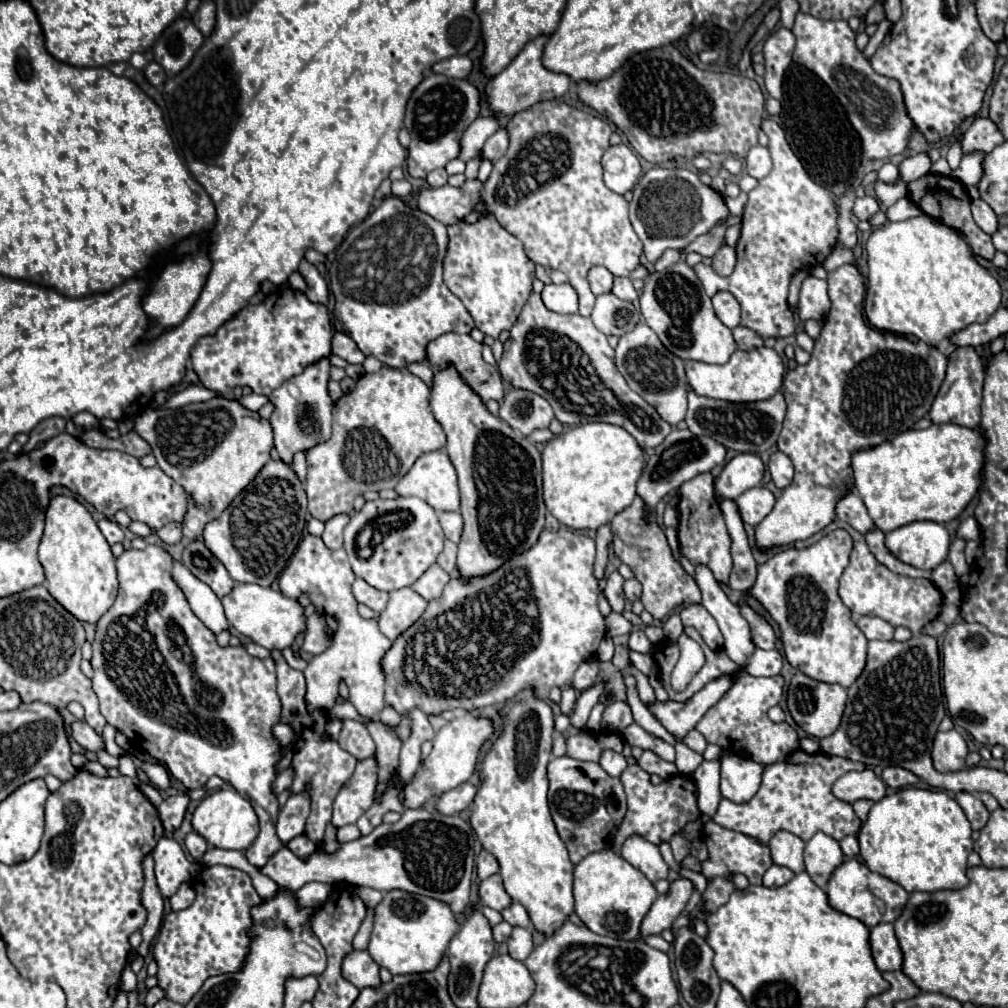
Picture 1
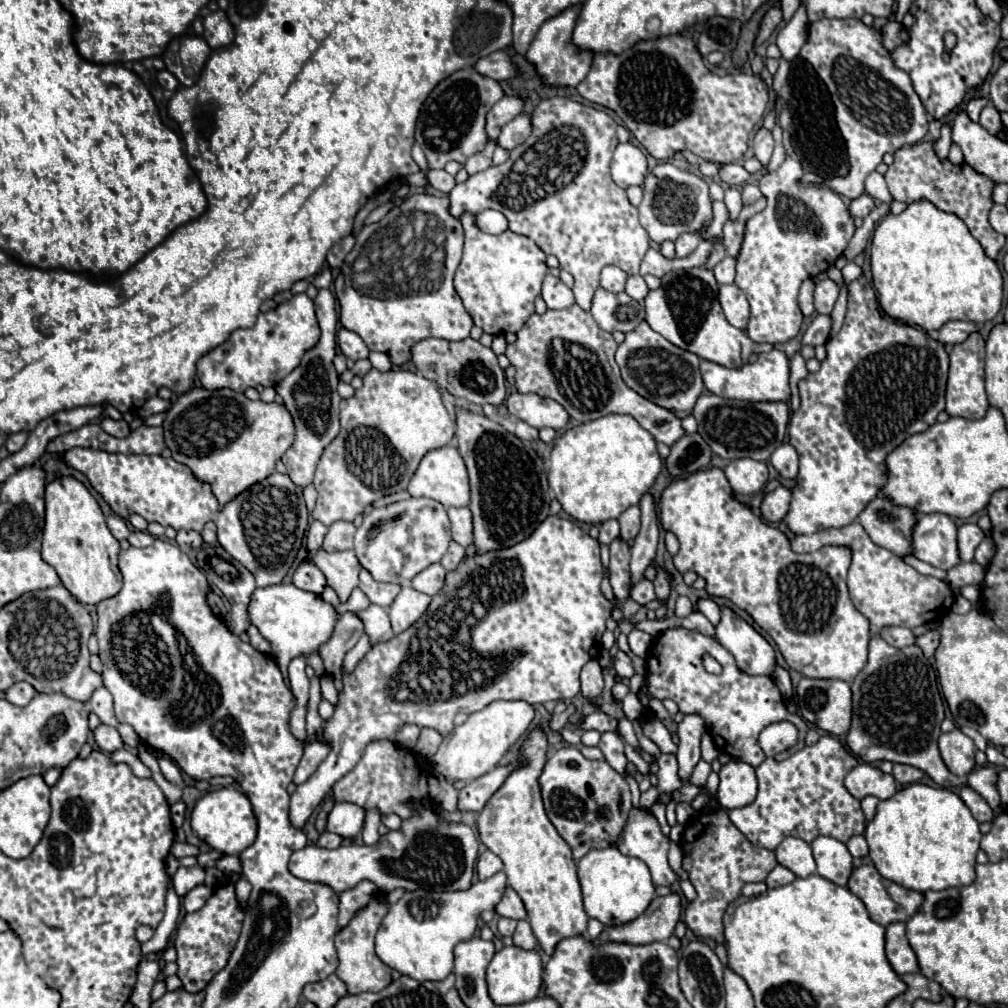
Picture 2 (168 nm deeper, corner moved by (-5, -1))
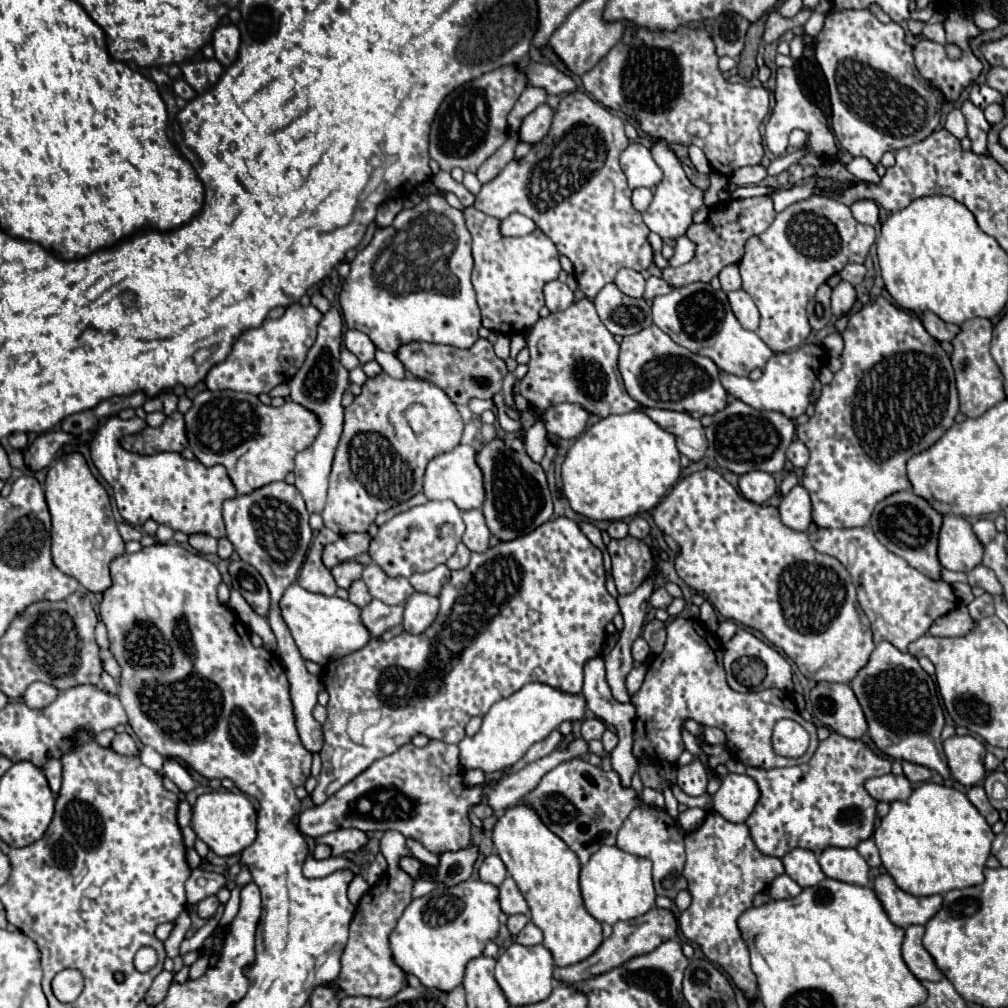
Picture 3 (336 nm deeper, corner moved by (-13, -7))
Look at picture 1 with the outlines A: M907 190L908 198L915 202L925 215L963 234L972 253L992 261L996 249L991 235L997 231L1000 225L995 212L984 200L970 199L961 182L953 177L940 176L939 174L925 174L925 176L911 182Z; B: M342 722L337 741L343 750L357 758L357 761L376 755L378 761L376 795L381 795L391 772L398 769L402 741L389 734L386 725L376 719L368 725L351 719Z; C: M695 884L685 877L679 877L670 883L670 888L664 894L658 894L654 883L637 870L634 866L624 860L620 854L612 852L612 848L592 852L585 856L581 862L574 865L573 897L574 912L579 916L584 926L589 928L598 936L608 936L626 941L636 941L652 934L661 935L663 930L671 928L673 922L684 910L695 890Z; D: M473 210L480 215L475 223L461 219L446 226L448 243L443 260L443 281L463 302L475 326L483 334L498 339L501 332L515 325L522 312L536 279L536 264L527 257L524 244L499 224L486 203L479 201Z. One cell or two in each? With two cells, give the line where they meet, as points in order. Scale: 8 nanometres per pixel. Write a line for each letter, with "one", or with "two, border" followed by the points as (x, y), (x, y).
A: two, border (970, 199), (969, 208), (972, 219), (990, 235)
B: two, border (366, 725), (365, 727), (374, 742), (376, 754)
C: two, border (658, 894), (642, 918), (639, 928), (642, 937)
D: one

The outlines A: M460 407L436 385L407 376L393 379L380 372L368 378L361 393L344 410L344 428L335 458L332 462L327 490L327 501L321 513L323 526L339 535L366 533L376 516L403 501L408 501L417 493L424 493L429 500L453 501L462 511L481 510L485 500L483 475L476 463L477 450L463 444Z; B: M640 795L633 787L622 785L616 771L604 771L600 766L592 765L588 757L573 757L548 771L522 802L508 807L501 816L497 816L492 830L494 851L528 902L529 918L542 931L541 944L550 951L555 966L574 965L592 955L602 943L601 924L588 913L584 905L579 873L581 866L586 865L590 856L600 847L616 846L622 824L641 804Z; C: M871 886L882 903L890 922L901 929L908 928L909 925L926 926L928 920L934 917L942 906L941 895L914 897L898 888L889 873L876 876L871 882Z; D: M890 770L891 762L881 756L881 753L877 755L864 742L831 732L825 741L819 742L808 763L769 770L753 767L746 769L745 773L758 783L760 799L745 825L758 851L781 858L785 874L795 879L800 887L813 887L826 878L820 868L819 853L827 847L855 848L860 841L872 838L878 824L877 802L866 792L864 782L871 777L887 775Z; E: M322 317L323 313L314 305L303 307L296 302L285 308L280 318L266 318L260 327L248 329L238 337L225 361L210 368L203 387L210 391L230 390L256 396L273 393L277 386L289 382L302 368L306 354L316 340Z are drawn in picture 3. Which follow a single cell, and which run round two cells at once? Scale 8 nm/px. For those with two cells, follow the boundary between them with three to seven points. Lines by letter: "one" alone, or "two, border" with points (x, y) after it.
A: two, border (462, 443), (434, 456), (427, 463), (422, 478), (422, 491)
B: two, border (522, 802), (527, 803), (539, 818), (565, 842), (576, 855), (581, 865)
C: one
D: two, border (818, 856), (809, 848), (796, 846), (780, 857)
E: one

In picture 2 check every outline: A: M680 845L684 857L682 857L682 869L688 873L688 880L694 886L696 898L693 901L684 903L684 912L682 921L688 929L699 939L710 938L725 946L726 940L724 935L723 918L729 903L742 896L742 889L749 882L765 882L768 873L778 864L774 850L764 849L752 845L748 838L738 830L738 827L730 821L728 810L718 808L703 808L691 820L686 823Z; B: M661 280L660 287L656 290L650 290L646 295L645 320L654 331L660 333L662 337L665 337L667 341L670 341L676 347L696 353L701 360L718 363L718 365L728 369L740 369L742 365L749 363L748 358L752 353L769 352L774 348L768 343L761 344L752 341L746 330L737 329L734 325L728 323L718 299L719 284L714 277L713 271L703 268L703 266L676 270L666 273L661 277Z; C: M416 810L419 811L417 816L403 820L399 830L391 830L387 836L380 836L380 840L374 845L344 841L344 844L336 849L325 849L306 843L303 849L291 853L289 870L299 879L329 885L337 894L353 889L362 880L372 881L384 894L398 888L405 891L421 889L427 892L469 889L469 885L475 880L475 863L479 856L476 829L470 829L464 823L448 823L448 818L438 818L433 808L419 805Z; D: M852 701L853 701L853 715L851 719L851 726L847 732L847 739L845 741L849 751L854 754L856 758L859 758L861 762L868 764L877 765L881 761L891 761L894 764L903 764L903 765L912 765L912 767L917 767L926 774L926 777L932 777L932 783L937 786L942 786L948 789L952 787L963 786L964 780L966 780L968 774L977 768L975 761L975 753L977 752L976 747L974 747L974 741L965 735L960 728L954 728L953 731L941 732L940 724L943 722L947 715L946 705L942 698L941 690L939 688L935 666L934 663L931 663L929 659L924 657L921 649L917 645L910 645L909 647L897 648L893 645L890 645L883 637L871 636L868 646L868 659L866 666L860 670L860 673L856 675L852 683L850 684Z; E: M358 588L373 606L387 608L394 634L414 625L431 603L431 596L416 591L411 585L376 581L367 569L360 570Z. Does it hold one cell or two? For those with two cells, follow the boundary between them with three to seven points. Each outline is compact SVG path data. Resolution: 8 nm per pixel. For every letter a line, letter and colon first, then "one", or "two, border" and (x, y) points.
A: one
B: one
C: one
D: two, border (941, 732), (938, 735), (937, 746), (943, 763), (954, 774), (964, 779)
E: two, border (402, 586), (395, 599), (389, 605), (389, 608)

